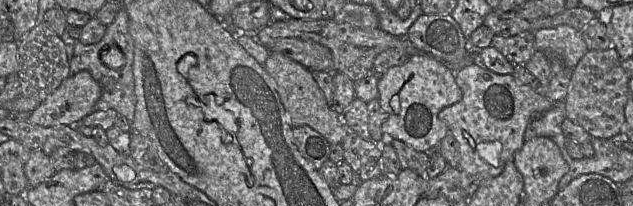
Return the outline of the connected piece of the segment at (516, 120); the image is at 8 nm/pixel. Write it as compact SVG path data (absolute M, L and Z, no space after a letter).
M480 64L467 65L454 74L455 81L462 91L462 99L442 109L438 118L447 125L449 132L459 145L458 169L477 182L498 176L503 171L505 164L513 160L515 153L523 146L524 133L527 125L532 121L532 115L545 113L555 105L555 102L529 86L518 83L512 75L496 74Z

